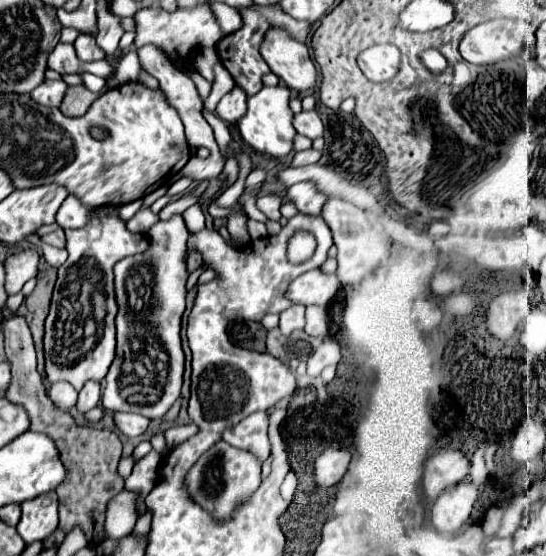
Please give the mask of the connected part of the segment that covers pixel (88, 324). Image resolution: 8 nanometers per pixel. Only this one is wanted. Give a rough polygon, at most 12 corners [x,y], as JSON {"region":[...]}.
{"region":[[95,207],[65,229],[43,335],[47,385],[115,359],[113,265],[149,247]]}

